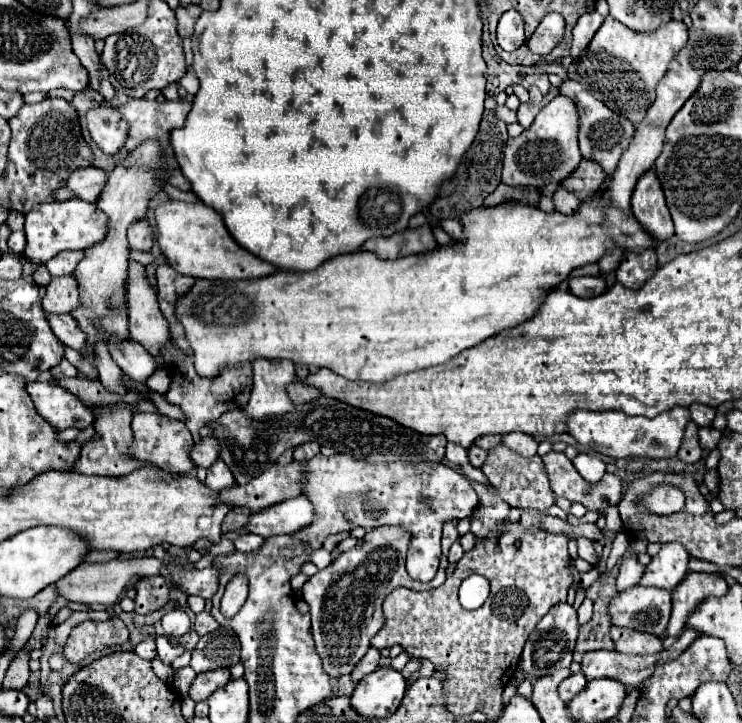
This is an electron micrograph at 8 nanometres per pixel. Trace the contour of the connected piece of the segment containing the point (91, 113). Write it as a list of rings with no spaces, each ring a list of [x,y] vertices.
[[[110,106],[92,108],[86,114],[86,124],[92,140],[104,154],[118,154],[120,142],[128,136],[128,124],[120,118],[120,114],[116,114],[116,110]]]

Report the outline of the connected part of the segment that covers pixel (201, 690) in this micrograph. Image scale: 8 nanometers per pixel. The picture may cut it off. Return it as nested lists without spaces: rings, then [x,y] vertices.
[[[212,670],[212,672],[204,672],[198,674],[192,688],[190,688],[190,698],[194,702],[206,700],[212,692],[216,692],[218,688],[224,688],[230,682],[230,670]]]

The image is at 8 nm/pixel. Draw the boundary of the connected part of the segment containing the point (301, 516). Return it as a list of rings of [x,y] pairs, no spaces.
[[[292,498],[282,502],[282,506],[272,506],[264,514],[252,514],[246,528],[252,534],[260,534],[264,538],[278,536],[278,534],[294,534],[304,530],[314,522],[314,504],[306,498]]]

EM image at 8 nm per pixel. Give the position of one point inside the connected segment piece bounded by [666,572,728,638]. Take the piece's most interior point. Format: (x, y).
(696, 587)

